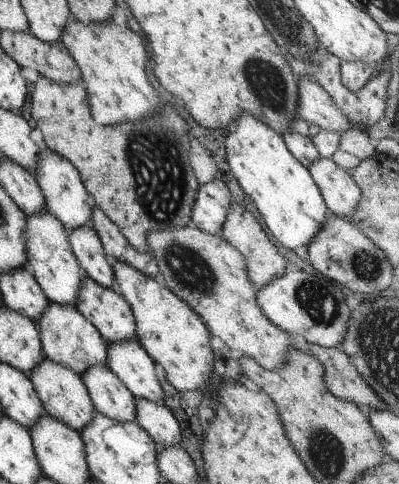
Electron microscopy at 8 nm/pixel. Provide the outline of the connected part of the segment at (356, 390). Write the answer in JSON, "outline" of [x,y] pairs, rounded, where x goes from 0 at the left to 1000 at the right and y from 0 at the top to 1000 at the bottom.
{"outline":[[[774,709],[777,729],[810,760],[815,802],[840,822],[880,831],[907,849],[950,847],[957,829],[915,793],[852,717],[812,719]]]}

